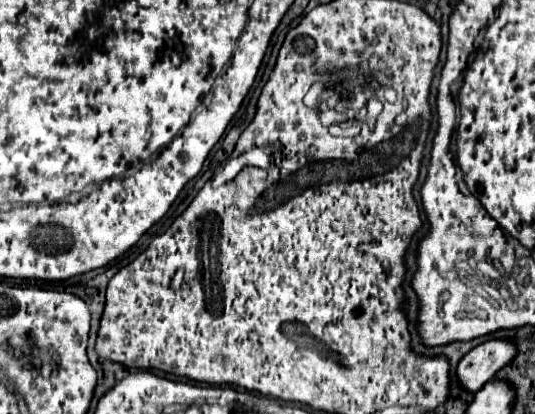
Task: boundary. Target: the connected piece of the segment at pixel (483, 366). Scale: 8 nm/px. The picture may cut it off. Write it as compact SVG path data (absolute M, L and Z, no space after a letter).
M491 338L479 346L475 346L471 352L467 352L459 366L457 376L465 390L477 392L487 384L495 374L509 364L517 356L517 348L513 348L513 338Z

